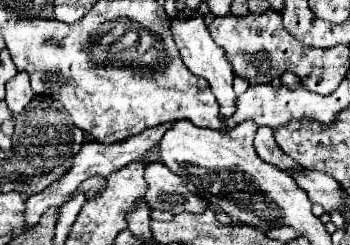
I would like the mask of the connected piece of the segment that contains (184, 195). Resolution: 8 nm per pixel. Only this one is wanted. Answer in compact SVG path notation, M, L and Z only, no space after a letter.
M146 163L144 179L148 183L144 201L150 209L170 211L176 215L182 211L200 213L206 207L206 201L198 193L192 193L182 177L162 163Z

